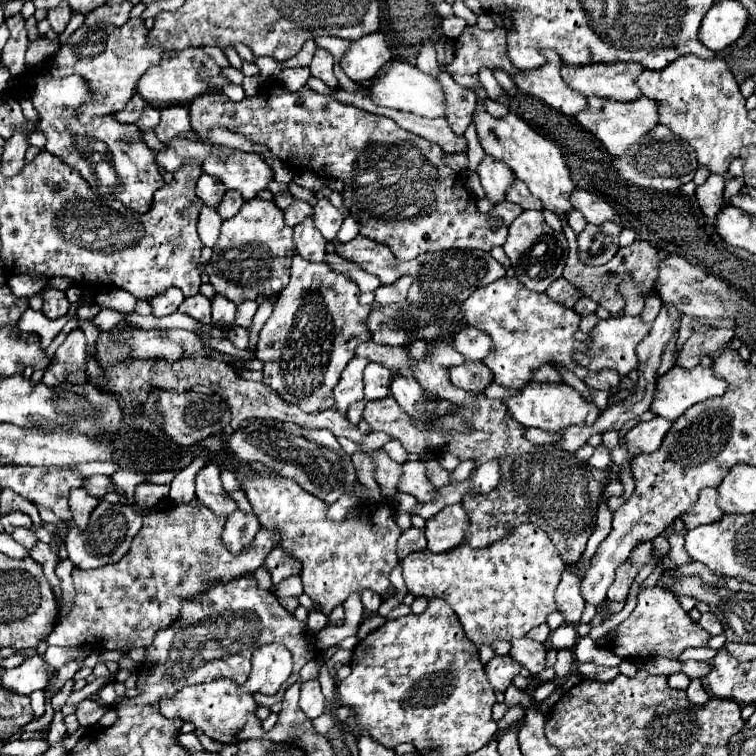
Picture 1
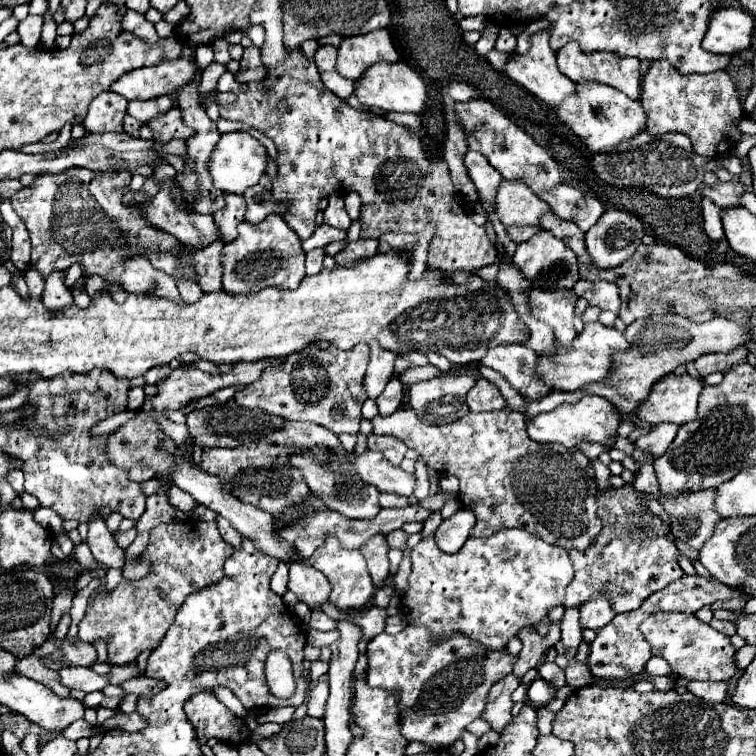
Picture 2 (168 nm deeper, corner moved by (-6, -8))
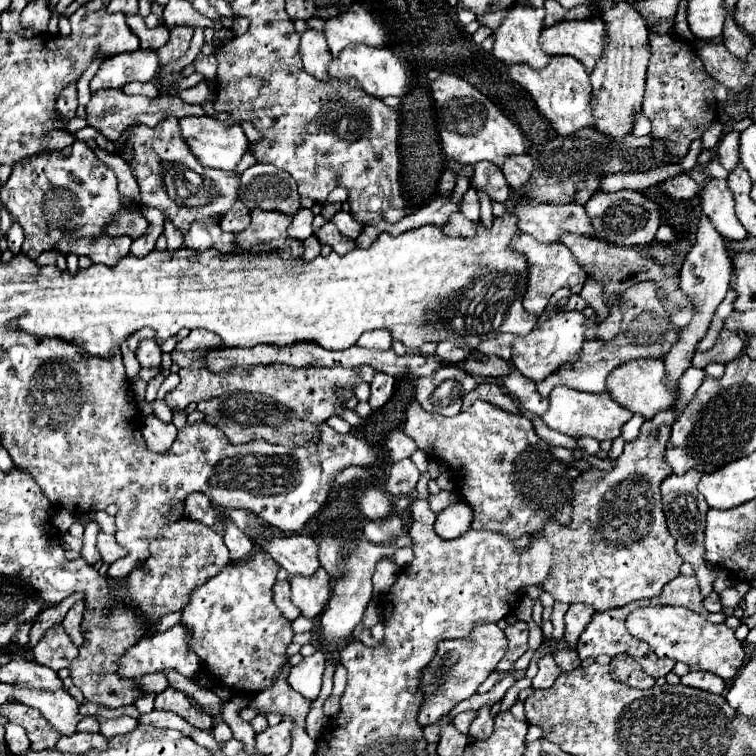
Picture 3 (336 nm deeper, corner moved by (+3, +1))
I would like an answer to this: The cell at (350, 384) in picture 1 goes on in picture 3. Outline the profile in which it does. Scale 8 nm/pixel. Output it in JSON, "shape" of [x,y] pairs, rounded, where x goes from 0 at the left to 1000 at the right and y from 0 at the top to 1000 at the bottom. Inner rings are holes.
{"shape":[[[511,437],[481,439],[479,447],[474,450],[474,458],[479,458],[479,460],[495,460],[495,463],[516,463],[519,444]]]}

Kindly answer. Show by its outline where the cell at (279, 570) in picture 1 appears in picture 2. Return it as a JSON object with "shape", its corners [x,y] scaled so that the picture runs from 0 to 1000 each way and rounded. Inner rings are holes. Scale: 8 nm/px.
{"shape":[[[388,742],[382,747],[382,782],[388,782],[396,795],[406,798],[411,806],[419,806],[433,795],[433,784],[438,782],[433,763],[411,750],[406,742]]]}

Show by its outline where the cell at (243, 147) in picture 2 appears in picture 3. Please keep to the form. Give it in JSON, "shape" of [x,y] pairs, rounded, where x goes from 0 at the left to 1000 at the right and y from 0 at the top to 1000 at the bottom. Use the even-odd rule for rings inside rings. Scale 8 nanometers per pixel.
{"shape":[[[246,153],[246,156],[241,156],[238,159],[238,180],[243,183],[251,201],[262,209],[262,214],[267,220],[288,222],[288,225],[304,225],[304,228],[312,225],[317,209],[325,201],[325,190],[328,190],[328,183],[317,167],[296,164],[291,159],[283,159],[280,153],[267,153],[267,156]]]}

